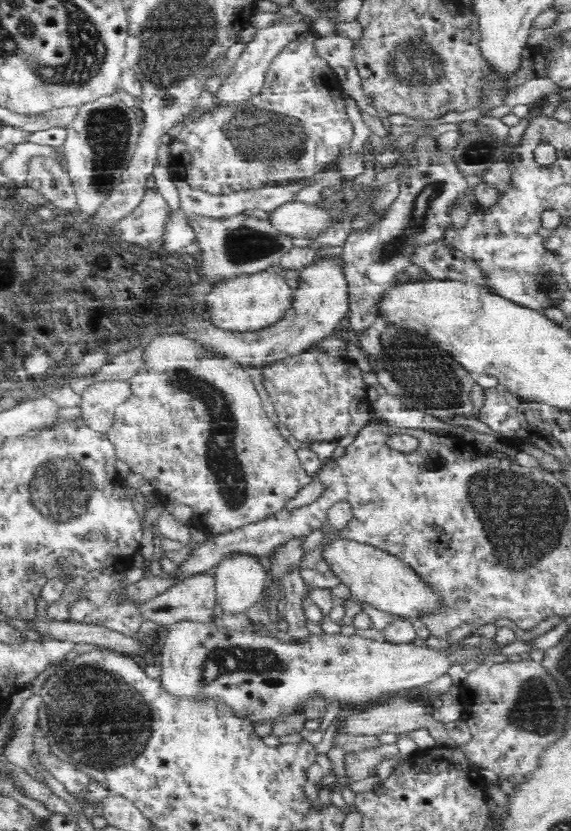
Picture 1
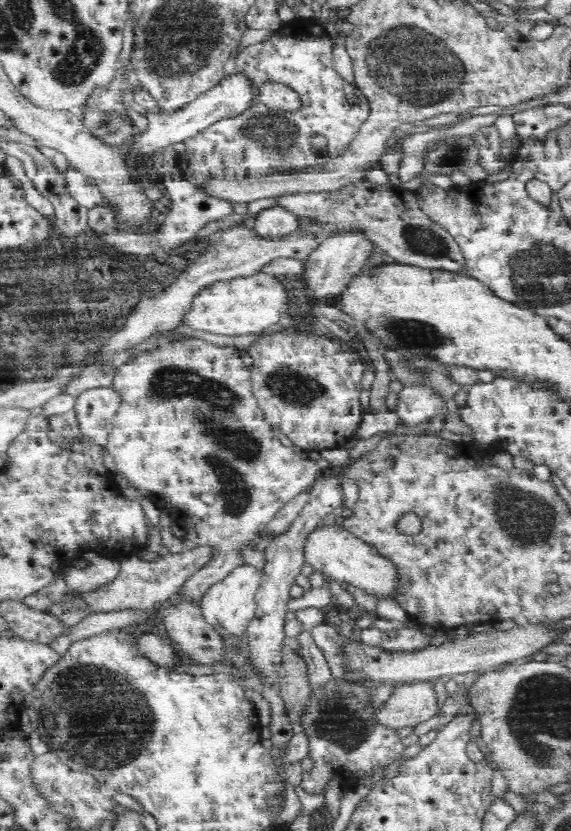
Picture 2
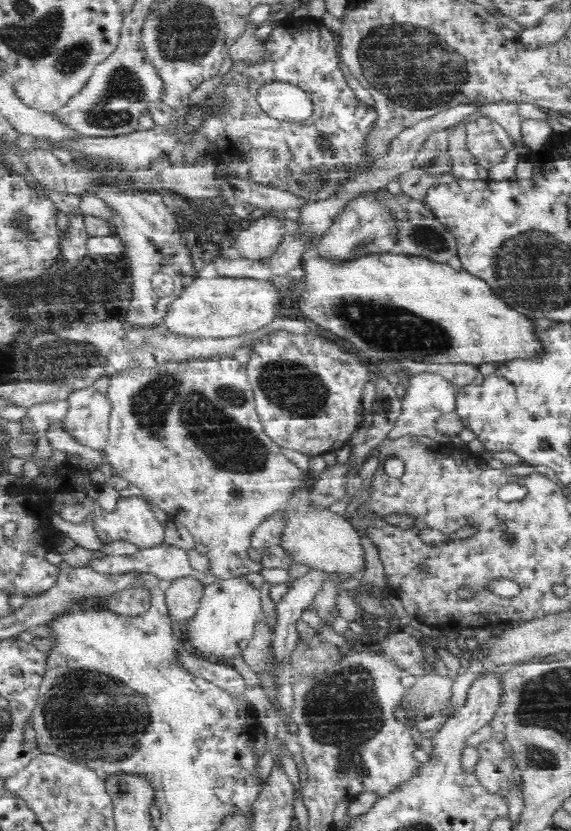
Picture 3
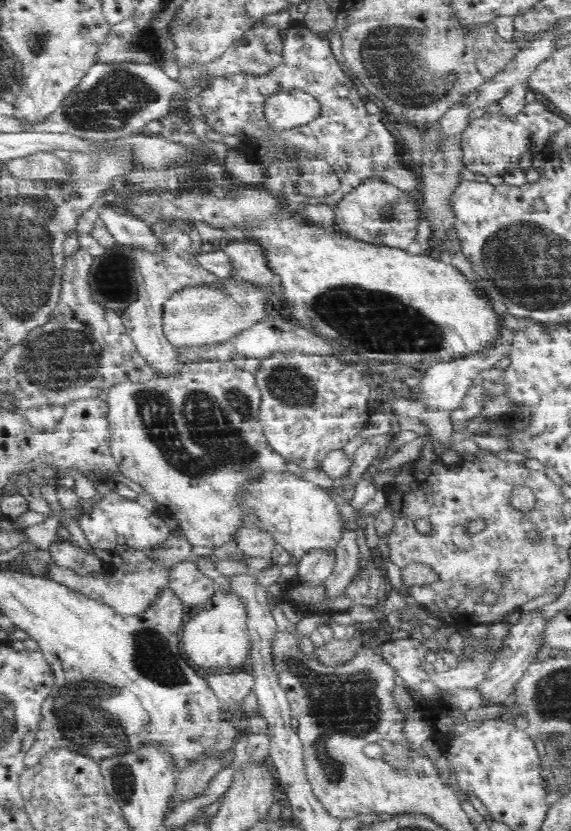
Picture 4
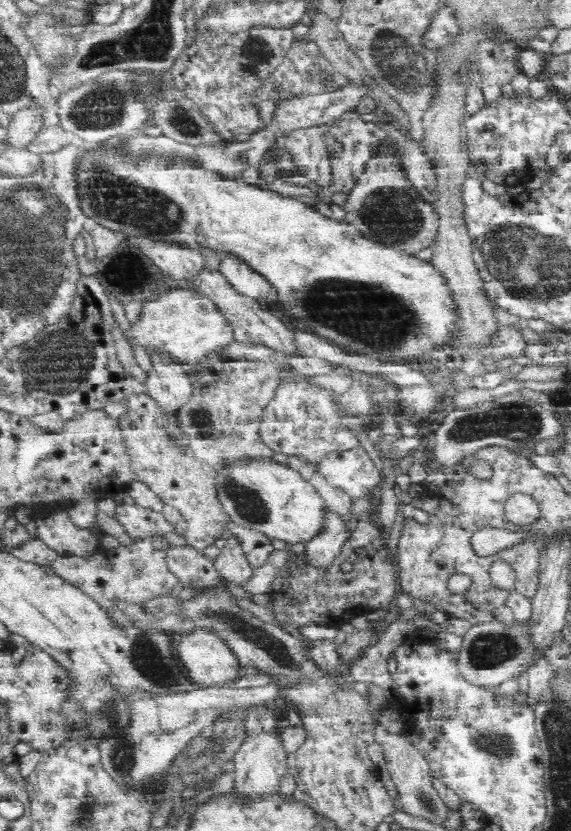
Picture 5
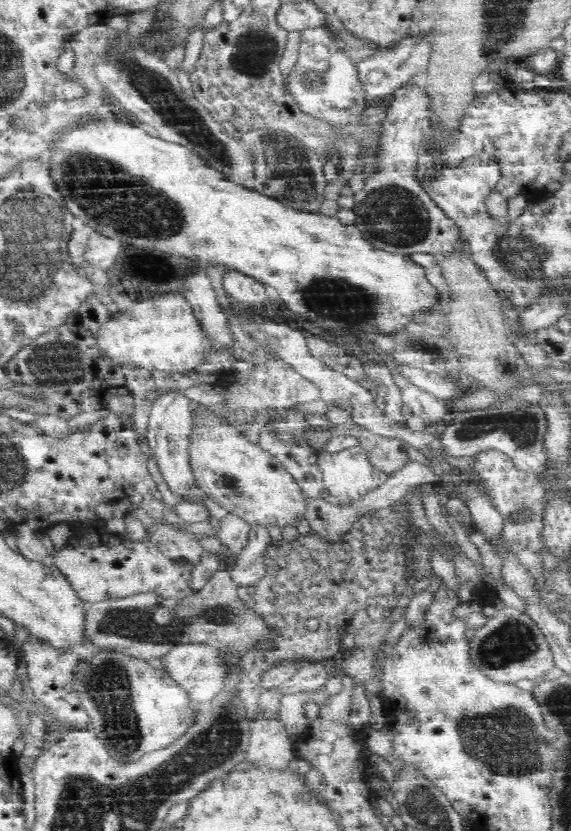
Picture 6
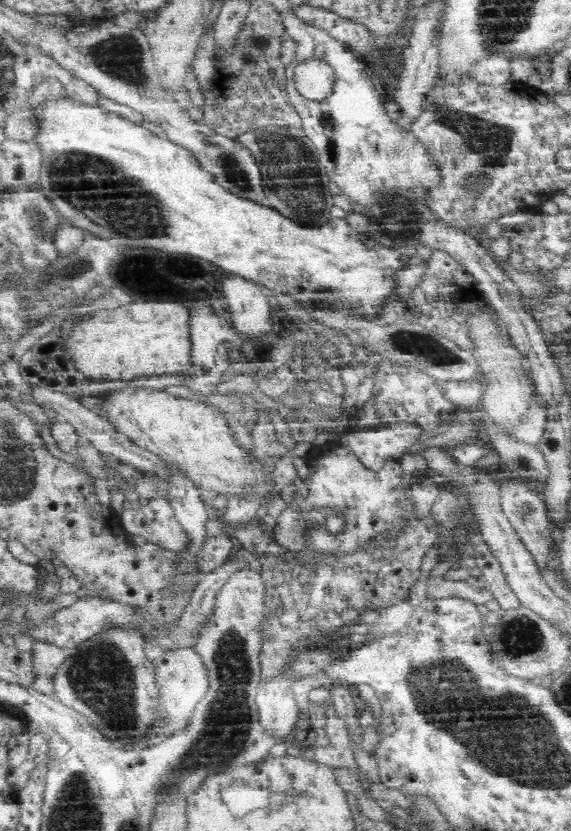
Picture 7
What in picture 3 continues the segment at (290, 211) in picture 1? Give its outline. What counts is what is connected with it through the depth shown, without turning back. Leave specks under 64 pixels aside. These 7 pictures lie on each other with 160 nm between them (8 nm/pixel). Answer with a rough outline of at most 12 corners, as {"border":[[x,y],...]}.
{"border":[[264,215],[236,234],[232,252],[268,262],[281,244],[280,219]]}

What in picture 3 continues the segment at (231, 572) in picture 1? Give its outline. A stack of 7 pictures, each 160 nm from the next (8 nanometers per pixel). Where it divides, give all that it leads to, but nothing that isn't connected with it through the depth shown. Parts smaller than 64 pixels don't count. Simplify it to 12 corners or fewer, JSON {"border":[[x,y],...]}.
{"border":[[244,577],[205,586],[188,623],[201,658],[232,661],[254,634],[260,591]]}

